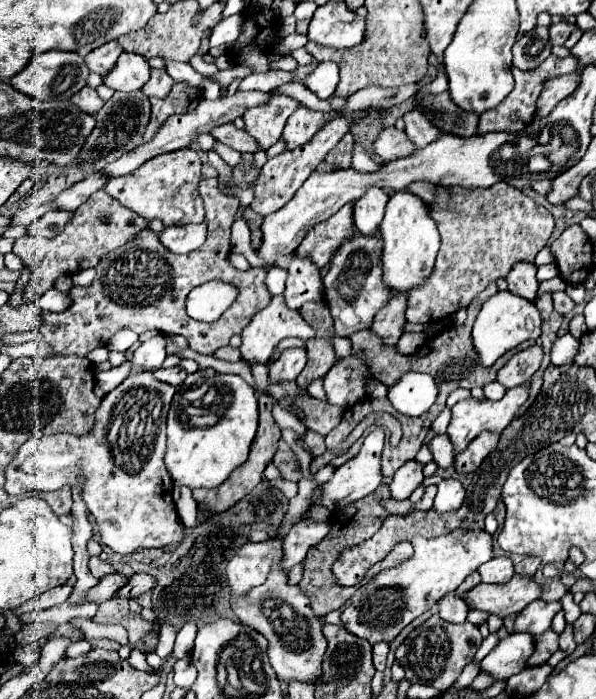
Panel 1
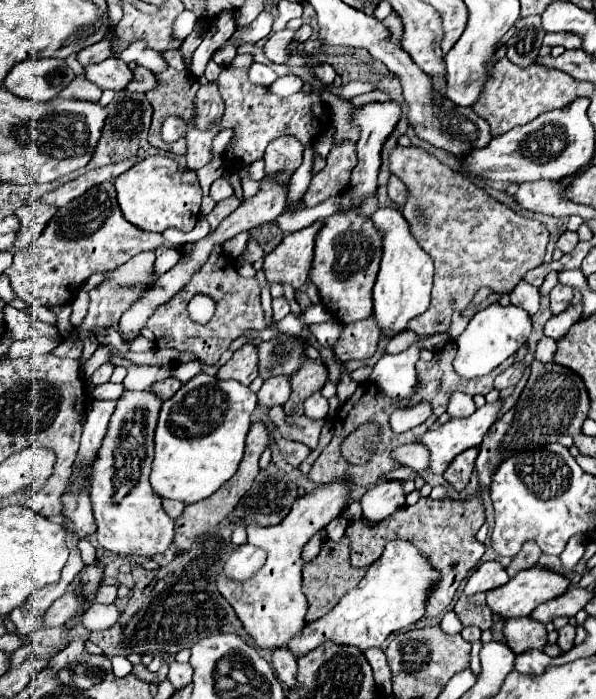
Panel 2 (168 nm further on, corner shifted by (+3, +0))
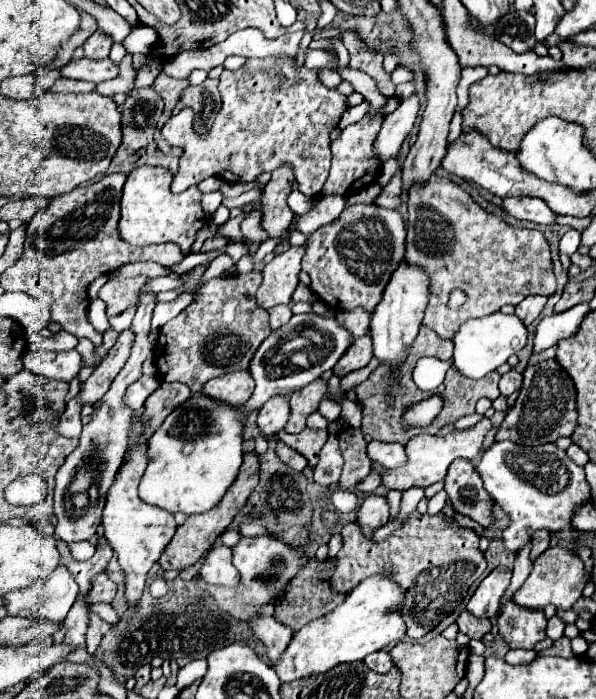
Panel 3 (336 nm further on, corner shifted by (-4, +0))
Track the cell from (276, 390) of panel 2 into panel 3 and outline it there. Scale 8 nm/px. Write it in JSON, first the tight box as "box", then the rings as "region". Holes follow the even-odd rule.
{"box":[258,395,290,435],"region":[[[274,395],[270,401],[264,403],[264,407],[258,413],[258,427],[266,435],[276,435],[284,429],[290,415],[290,403],[286,395]]]}

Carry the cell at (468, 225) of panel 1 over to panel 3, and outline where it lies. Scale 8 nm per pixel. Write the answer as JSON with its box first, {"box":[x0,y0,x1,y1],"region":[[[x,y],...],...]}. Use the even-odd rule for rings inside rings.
{"box":[406,175,556,339],"region":[[[432,175],[426,183],[414,183],[406,203],[406,261],[426,267],[430,275],[430,307],[424,325],[442,339],[454,339],[462,323],[490,315],[506,303],[518,305],[526,295],[548,297],[556,291],[550,245],[542,231],[508,225],[482,209],[460,185],[438,175]],[[452,289],[462,289],[468,295],[468,301],[458,311],[448,307]]]}

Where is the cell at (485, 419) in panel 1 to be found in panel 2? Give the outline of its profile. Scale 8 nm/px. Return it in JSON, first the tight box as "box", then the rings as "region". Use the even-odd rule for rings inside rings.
{"box":[415,401,501,475],"region":[[[501,401],[487,403],[481,409],[477,409],[471,417],[451,419],[449,423],[433,427],[425,435],[415,439],[415,443],[423,443],[431,453],[429,469],[441,475],[461,451],[477,447],[483,441],[487,429],[495,423],[499,409]]]}

